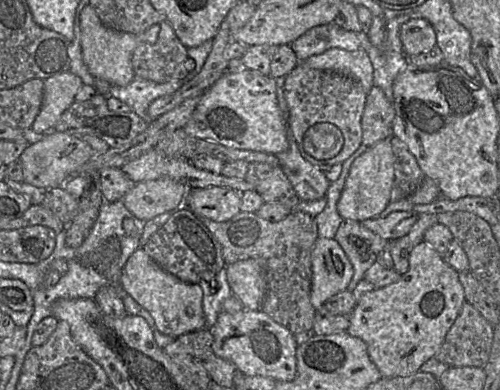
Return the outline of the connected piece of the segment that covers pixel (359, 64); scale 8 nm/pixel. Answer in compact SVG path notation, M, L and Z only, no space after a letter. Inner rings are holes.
M332 48L309 57L304 63L313 69L337 72L358 81L368 92L373 86L374 67L364 50L349 51Z

